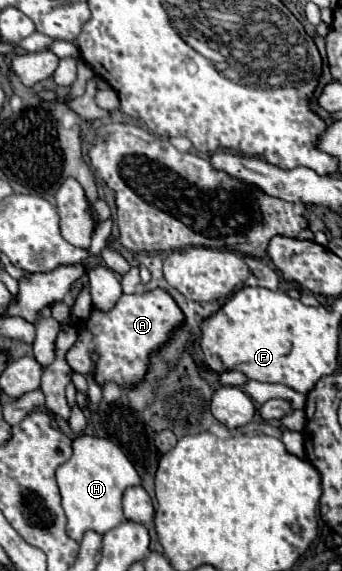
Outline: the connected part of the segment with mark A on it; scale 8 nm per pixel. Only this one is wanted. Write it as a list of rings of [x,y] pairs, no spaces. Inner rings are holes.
[[[153,289],[133,295],[123,293],[111,311],[91,309],[91,315],[77,325],[77,341],[67,351],[65,359],[75,373],[89,375],[91,371],[95,371],[95,379],[99,379],[99,385],[113,381],[123,389],[133,389],[143,381],[151,353],[159,351],[171,339],[173,331],[183,323],[183,311],[165,289]],[[93,351],[99,353],[97,363],[89,357]]]

